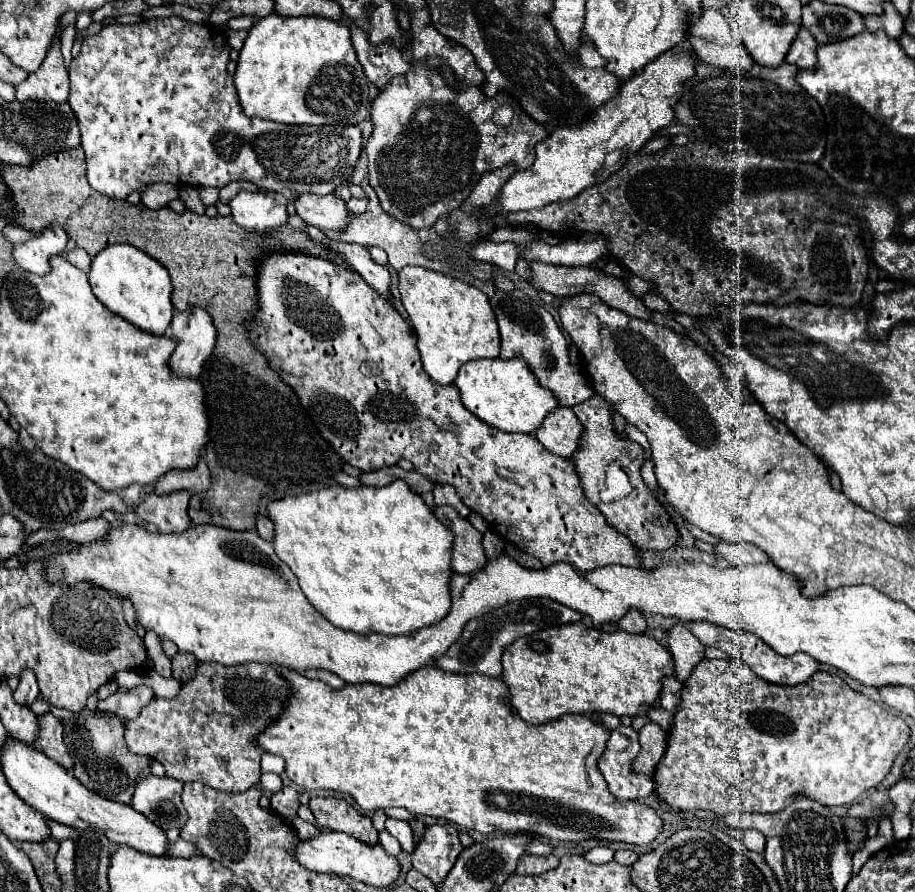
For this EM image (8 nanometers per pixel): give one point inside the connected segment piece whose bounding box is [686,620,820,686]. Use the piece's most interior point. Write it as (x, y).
(767, 663)

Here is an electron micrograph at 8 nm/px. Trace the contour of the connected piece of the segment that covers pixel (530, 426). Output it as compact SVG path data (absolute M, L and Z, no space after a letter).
M522 358L470 360L460 368L456 384L462 392L462 404L480 420L502 432L532 434L538 430L542 420L558 406L558 398L554 396L554 392L540 386L536 374Z

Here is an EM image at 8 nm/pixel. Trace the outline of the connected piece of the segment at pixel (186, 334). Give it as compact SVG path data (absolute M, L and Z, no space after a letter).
M188 306L184 312L174 314L170 336L178 338L178 346L170 360L174 374L188 378L198 376L218 338L212 316L202 306Z

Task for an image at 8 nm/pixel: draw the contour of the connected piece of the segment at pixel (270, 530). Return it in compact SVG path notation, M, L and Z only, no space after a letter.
M258 516L256 520L256 530L264 540L272 540L274 538L274 524L270 522L268 516Z

